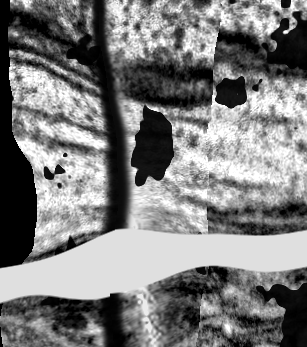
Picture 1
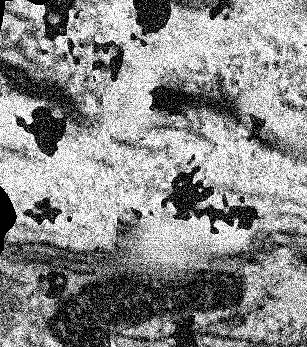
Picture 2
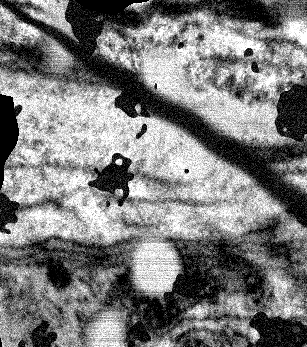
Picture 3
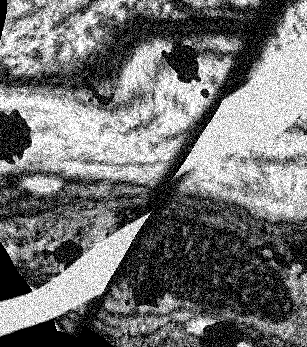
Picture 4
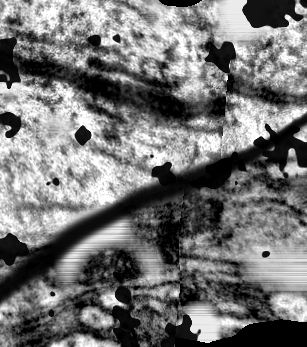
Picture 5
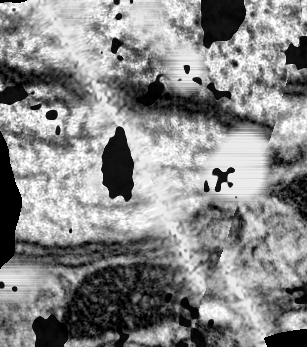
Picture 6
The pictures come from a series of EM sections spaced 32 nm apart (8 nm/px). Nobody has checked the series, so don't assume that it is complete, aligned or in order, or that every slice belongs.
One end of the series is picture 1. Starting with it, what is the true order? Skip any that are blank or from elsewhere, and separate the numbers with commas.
1, 3, 4, 5, 2, 6

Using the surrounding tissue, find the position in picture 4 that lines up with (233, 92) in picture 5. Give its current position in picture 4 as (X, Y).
(130, 58)

